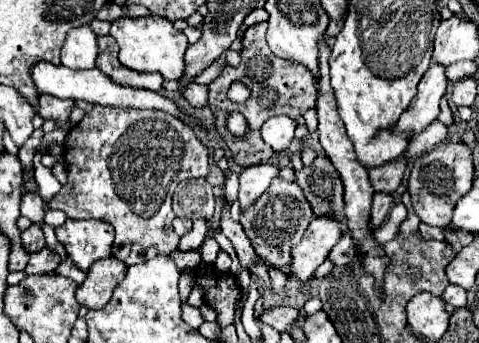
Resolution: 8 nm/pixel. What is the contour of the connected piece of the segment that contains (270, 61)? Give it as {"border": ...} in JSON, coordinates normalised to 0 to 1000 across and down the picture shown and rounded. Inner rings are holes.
{"border":[[[555,64],[522,76],[509,93],[509,140],[501,152],[505,157],[501,192],[463,198],[455,227],[434,245],[434,309],[443,315],[447,344],[455,356],[463,356],[472,332],[497,321],[514,338],[514,350],[522,362],[518,414],[476,414],[476,431],[484,437],[484,455],[501,484],[539,478],[547,466],[559,466],[572,449],[564,420],[555,420],[547,408],[547,391],[543,391],[543,373],[547,373],[551,350],[559,350],[564,338],[576,338],[576,332],[597,332],[605,344],[622,344],[639,321],[656,315],[656,292],[664,280],[656,222],[647,216],[647,204],[639,192],[630,192],[622,181],[605,181],[605,175],[585,175],[564,152],[564,134],[555,128],[555,82],[559,82]],[[493,227],[505,227],[526,262],[526,280],[509,303],[493,303],[493,297],[476,292],[476,280],[472,280],[480,239],[489,239]]]}

